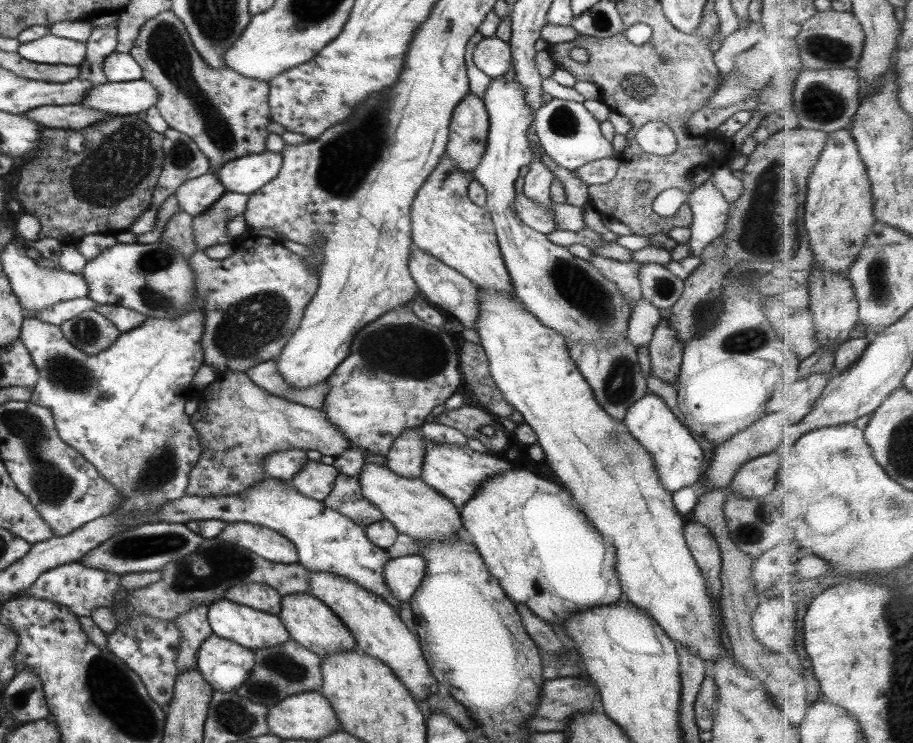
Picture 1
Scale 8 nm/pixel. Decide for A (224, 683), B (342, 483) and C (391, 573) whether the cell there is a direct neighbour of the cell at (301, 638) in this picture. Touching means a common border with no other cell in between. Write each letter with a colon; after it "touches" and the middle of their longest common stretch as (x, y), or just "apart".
A: apart
B: apart
C: apart

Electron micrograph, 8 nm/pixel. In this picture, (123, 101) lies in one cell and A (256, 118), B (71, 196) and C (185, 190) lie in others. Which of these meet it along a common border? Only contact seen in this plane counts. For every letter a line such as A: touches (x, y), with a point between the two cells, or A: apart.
A: touches (152, 89)
B: touches (124, 115)
C: apart

